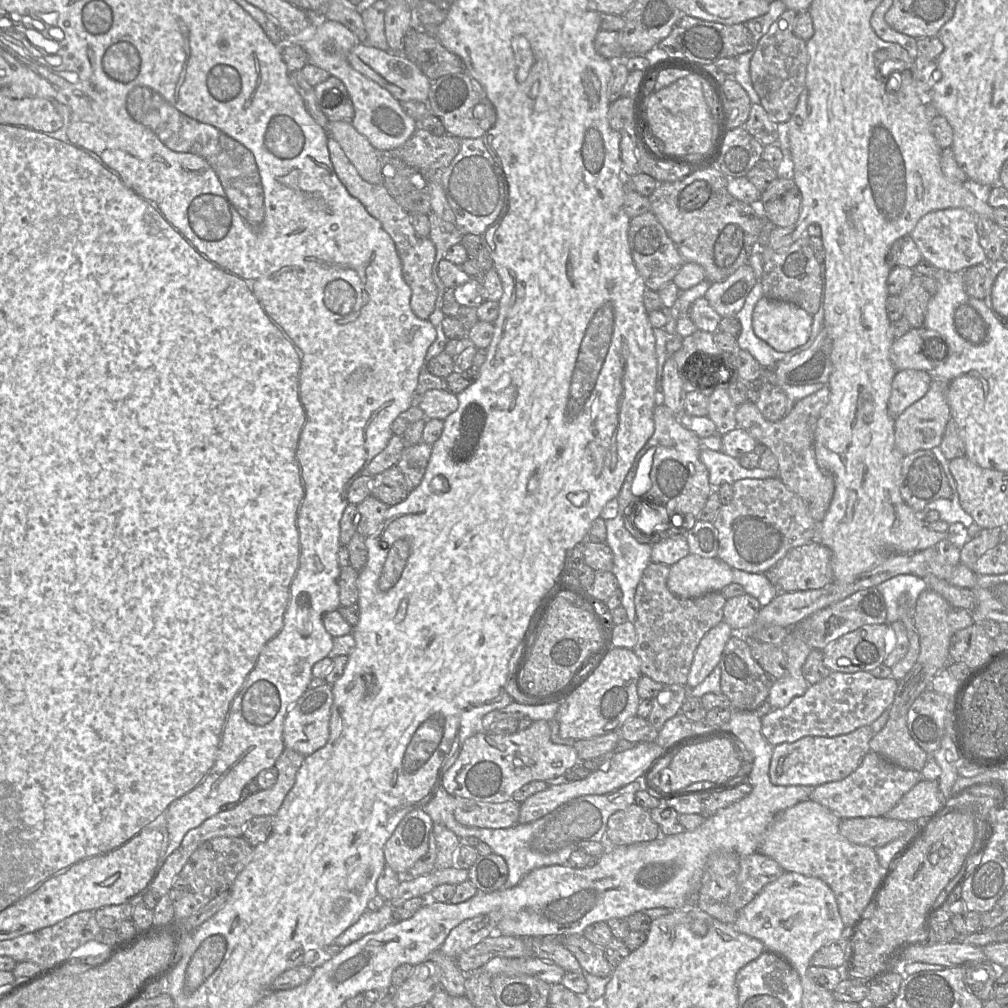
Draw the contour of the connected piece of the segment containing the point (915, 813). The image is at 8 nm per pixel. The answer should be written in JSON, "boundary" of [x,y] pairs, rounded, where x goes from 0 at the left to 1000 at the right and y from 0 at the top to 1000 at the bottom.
{"boundary":[[[916,773],[898,787],[878,810],[900,815],[919,816],[937,797],[931,774]]]}

